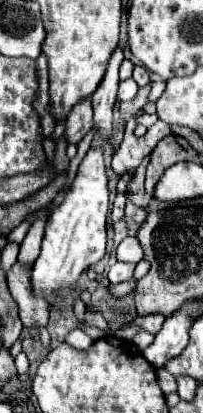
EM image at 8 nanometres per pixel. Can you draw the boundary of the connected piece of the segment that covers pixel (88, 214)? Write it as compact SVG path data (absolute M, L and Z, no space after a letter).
M90 149L82 159L76 179L70 191L64 195L62 203L54 207L48 215L46 233L42 239L42 251L32 269L32 285L44 299L50 293L66 293L80 273L100 261L106 253L106 215L108 215L108 177L104 165L104 153L100 149Z

